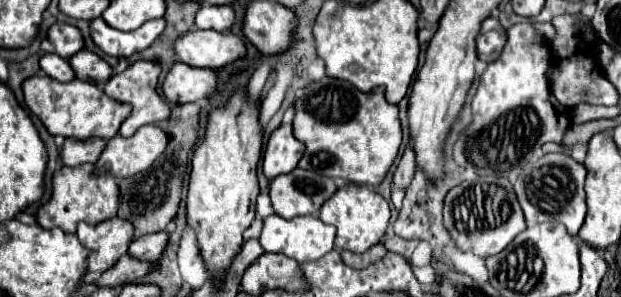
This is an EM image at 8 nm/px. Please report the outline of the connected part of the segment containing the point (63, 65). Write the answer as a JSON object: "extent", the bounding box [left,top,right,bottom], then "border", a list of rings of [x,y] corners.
{"extent":[39,54,75,82],"border":[[[43,54],[39,64],[41,64],[43,74],[47,74],[59,82],[71,82],[75,78],[75,72],[73,72],[69,60],[61,58],[59,54]]]}

